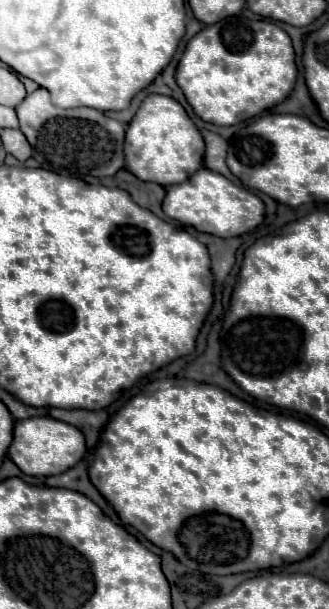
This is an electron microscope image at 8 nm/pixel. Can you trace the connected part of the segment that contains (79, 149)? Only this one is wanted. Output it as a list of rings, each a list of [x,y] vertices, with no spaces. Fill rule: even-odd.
[[[37,89],[29,93],[17,107],[17,117],[21,123],[21,131],[33,147],[33,157],[41,163],[43,169],[49,169],[67,177],[113,177],[123,169],[123,139],[125,125],[103,115],[97,109],[77,107],[77,109],[61,109],[51,103],[51,95],[47,89]]]

